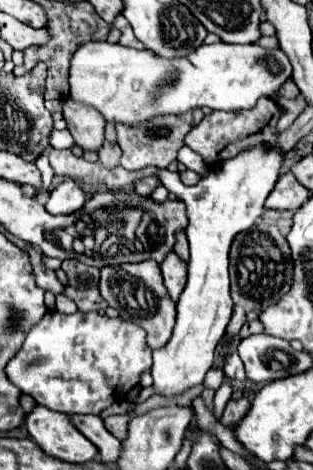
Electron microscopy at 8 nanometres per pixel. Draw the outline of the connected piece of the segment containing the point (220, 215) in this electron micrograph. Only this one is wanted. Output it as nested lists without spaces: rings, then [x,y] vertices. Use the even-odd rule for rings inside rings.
[[[256,146],[248,152],[242,152],[240,156],[226,160],[224,164],[216,164],[216,168],[210,168],[210,172],[194,186],[184,186],[180,182],[178,172],[170,170],[158,170],[156,178],[160,184],[168,190],[174,192],[182,202],[186,202],[188,208],[188,228],[186,236],[190,242],[190,264],[188,264],[188,284],[178,300],[178,316],[176,316],[176,326],[170,336],[170,340],[164,344],[164,348],[154,350],[154,366],[152,366],[152,376],[154,376],[154,386],[158,394],[164,396],[174,396],[180,394],[192,386],[202,384],[204,374],[214,362],[214,352],[216,346],[220,344],[222,336],[226,334],[226,326],[232,318],[232,298],[230,298],[230,280],[228,280],[228,252],[234,236],[238,232],[244,232],[254,226],[254,222],[262,216],[264,210],[264,200],[272,192],[278,174],[282,166],[282,154],[274,146]]]

